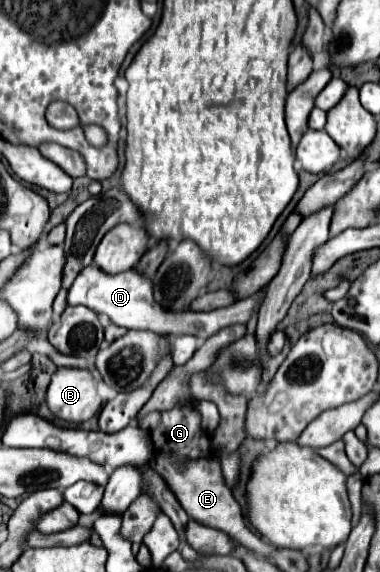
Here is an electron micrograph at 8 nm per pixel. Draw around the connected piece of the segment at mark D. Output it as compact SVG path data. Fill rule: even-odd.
M89 265L79 271L79 275L75 277L75 281L69 289L69 295L67 295L69 305L85 305L97 313L105 313L115 325L125 327L125 329L149 329L159 335L181 335L183 333L183 335L195 335L199 339L209 339L217 331L237 325L237 323L247 325L251 321L253 313L259 311L263 299L265 299L265 289L257 291L251 297L237 301L233 307L213 309L207 313L187 311L185 315L169 315L169 311L161 311L161 305L157 305L154 300L151 279L143 277L135 269L123 271L121 275L105 275L105 273L97 271L95 265Z

